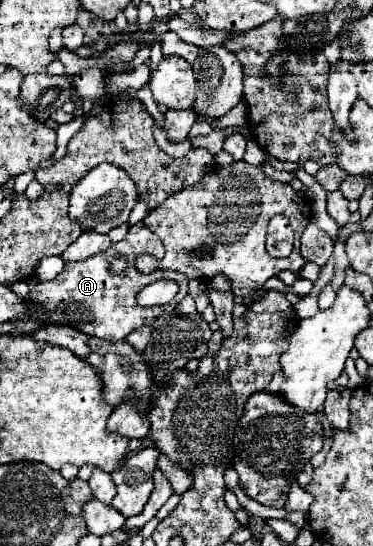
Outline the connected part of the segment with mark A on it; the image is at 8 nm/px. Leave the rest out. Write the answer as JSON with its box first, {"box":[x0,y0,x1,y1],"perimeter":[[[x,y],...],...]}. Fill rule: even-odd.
{"box":[26,222,188,342],"perimeter":[[[142,222],[130,226],[128,236],[122,242],[114,242],[106,252],[90,256],[86,260],[80,260],[78,264],[64,264],[64,270],[50,282],[42,282],[36,278],[30,278],[30,294],[26,300],[40,300],[46,308],[52,308],[52,322],[54,324],[68,324],[84,334],[98,336],[108,342],[124,340],[130,332],[150,324],[162,308],[140,308],[134,302],[134,296],[150,282],[158,278],[172,278],[178,282],[180,292],[176,296],[176,302],[180,302],[186,296],[188,290],[188,276],[174,272],[174,270],[154,270],[152,274],[144,274],[134,268],[134,260],[140,254],[152,254],[156,258],[164,258],[164,244],[162,240],[150,232]],[[116,254],[124,254],[128,258],[128,274],[124,276],[112,276],[108,272],[108,264]]]}

